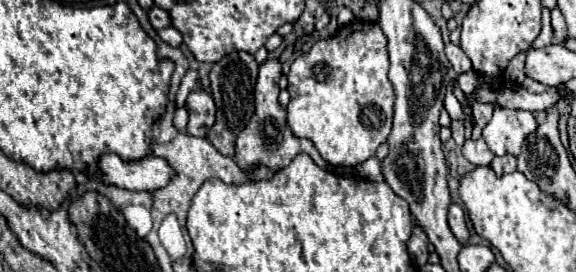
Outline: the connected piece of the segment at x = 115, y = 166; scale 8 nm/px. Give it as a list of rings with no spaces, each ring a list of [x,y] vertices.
[[[106,153],[98,163],[98,179],[108,185],[134,191],[156,191],[170,183],[174,169],[162,157],[144,157],[140,161],[122,161],[114,153]]]

